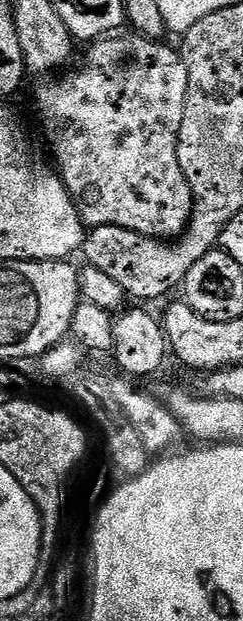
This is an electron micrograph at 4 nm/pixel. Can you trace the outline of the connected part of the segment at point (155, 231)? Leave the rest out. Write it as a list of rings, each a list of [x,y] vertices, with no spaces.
[[[114,33],[108,37],[102,37],[88,44],[89,52],[81,63],[78,71],[70,70],[66,79],[53,77],[37,91],[37,115],[41,118],[41,131],[45,134],[47,142],[53,146],[53,159],[55,170],[65,182],[69,196],[73,199],[75,209],[79,213],[82,223],[86,228],[106,227],[115,225],[128,231],[134,231],[145,235],[149,239],[173,241],[181,236],[189,223],[193,211],[193,197],[191,185],[184,176],[183,169],[179,165],[179,157],[176,156],[177,134],[183,120],[184,101],[187,97],[187,65],[181,59],[180,50],[168,47],[168,42],[148,39],[145,35],[136,33]]]

